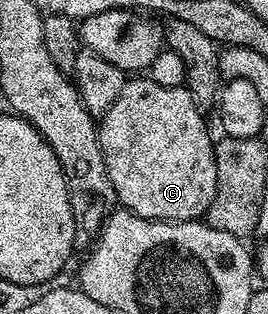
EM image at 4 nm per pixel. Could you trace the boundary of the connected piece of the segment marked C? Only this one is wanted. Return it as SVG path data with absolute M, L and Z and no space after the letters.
M133 76L126 81L123 92L119 92L115 104L111 104L104 118L100 119L97 135L103 152L105 171L107 176L111 176L111 184L117 193L117 202L130 214L138 214L140 218L151 218L159 222L191 222L204 216L211 200L215 200L215 188L217 187L217 165L213 155L215 142L212 137L209 139L209 130L205 127L204 117L206 118L206 115L193 99L193 93L185 86L163 88L163 84L155 84L148 76Z

